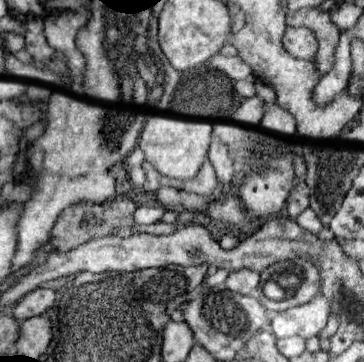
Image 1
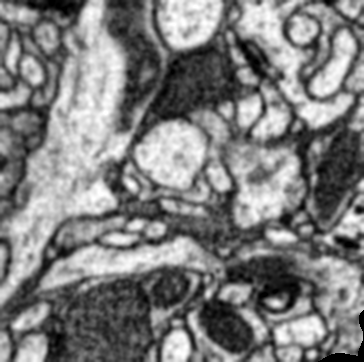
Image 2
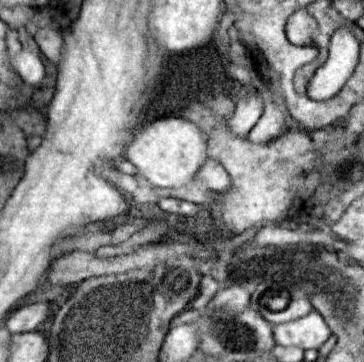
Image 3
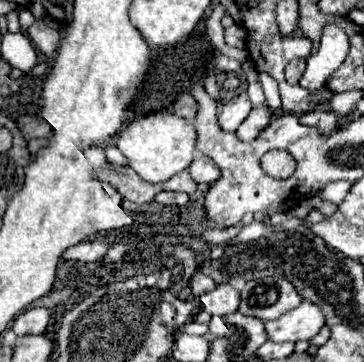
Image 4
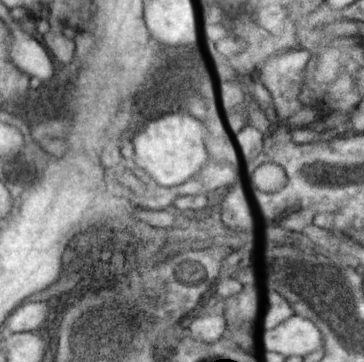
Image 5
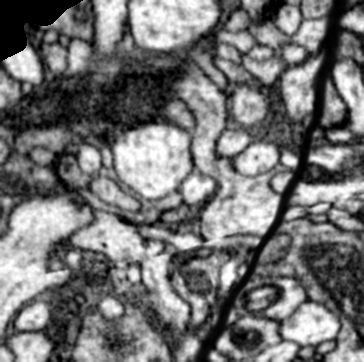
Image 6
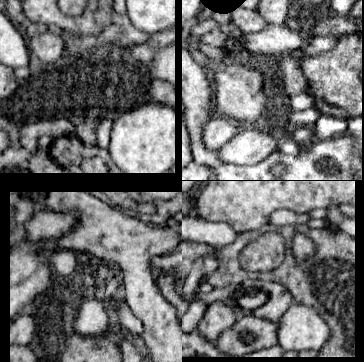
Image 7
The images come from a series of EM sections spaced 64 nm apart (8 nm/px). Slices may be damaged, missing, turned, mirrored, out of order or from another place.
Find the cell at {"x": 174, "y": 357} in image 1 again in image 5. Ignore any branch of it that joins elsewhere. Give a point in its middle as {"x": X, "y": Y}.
{"x": 206, "y": 328}

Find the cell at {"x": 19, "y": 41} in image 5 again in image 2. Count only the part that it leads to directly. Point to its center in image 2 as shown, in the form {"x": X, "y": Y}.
{"x": 32, "y": 70}

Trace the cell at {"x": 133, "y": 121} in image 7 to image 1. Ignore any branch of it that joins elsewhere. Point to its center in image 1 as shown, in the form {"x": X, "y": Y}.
{"x": 178, "y": 138}

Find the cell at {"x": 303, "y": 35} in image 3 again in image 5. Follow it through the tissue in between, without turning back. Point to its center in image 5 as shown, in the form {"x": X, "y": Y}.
{"x": 274, "y": 18}

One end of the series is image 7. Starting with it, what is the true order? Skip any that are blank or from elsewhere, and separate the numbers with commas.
7, 6, 5, 4, 3, 2, 1

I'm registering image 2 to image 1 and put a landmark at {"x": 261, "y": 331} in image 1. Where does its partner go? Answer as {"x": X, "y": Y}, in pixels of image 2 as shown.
{"x": 258, "y": 340}

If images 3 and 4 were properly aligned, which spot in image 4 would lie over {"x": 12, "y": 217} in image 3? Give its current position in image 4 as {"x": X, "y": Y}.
{"x": 11, "y": 229}

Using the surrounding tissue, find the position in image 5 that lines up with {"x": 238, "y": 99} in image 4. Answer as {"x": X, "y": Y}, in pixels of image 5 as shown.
{"x": 234, "y": 110}

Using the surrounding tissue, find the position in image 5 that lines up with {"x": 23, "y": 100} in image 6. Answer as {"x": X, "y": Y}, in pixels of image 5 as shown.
{"x": 34, "y": 94}

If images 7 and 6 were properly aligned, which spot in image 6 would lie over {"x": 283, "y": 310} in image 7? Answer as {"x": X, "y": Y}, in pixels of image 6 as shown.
{"x": 293, "y": 307}

